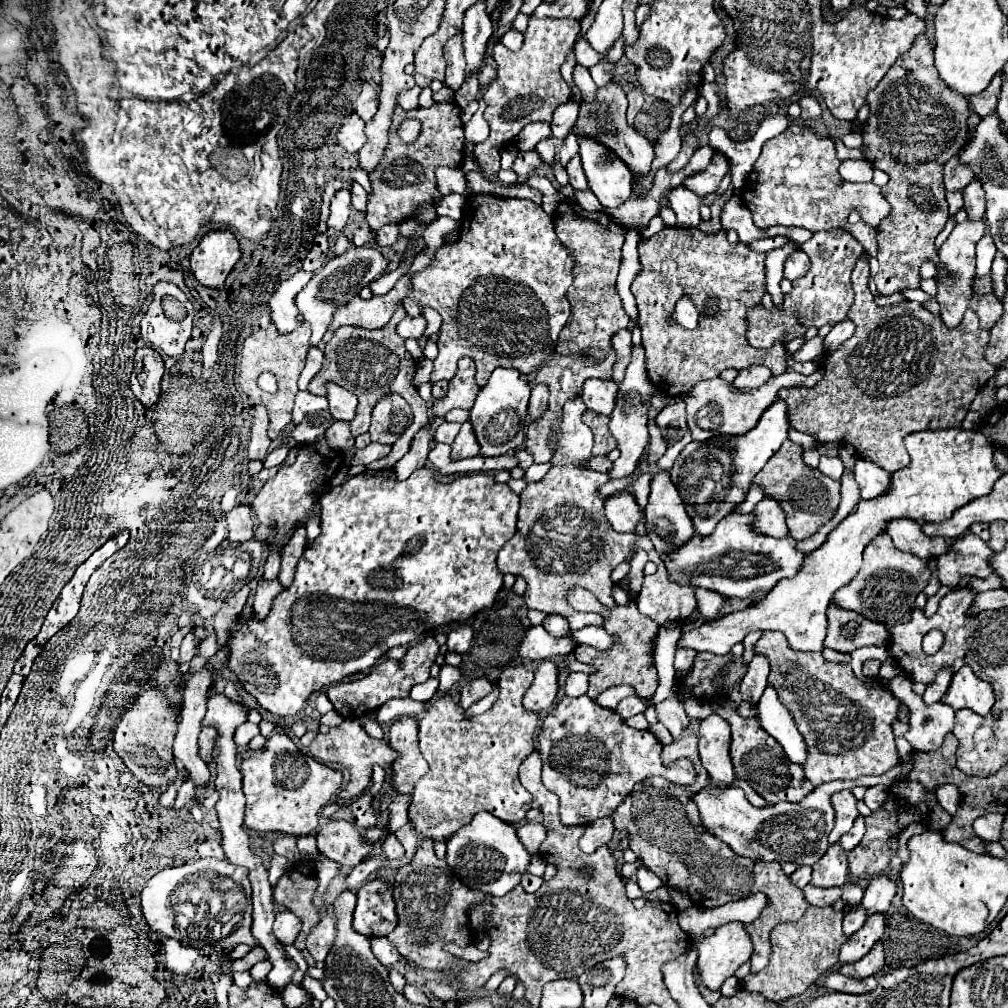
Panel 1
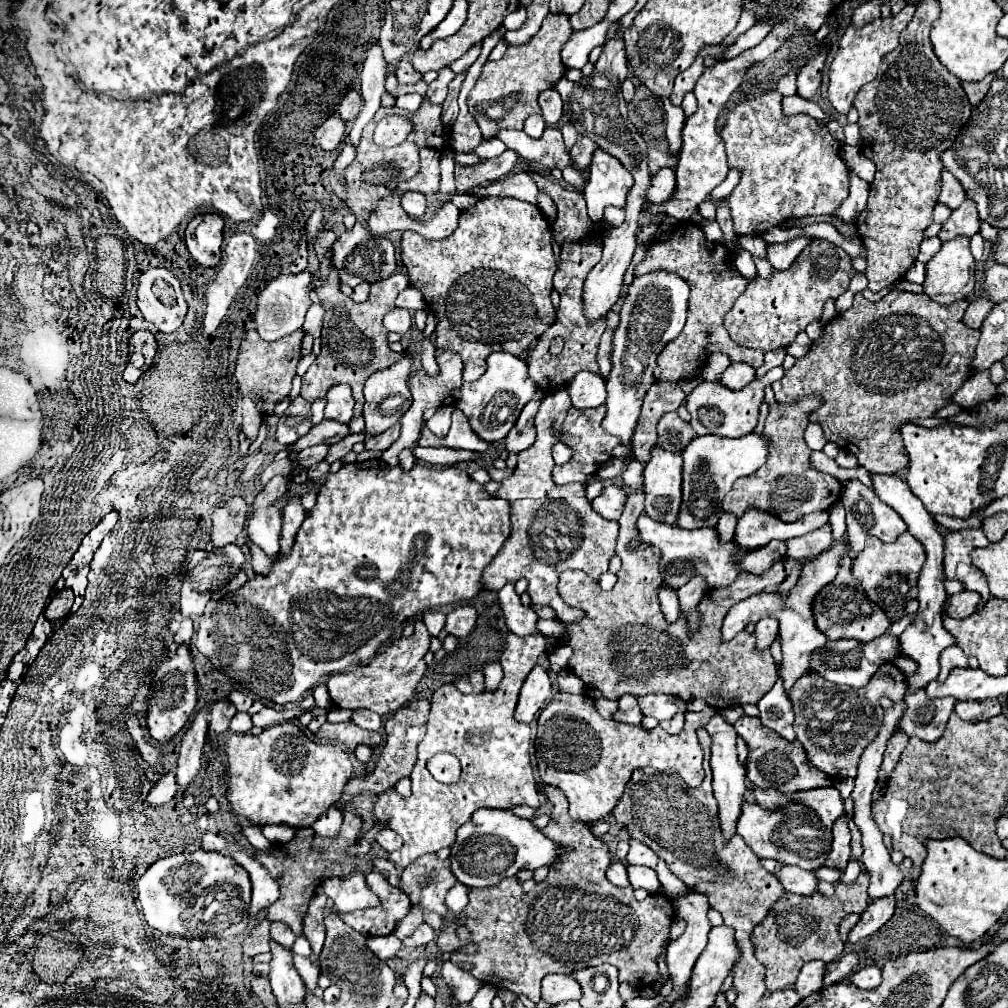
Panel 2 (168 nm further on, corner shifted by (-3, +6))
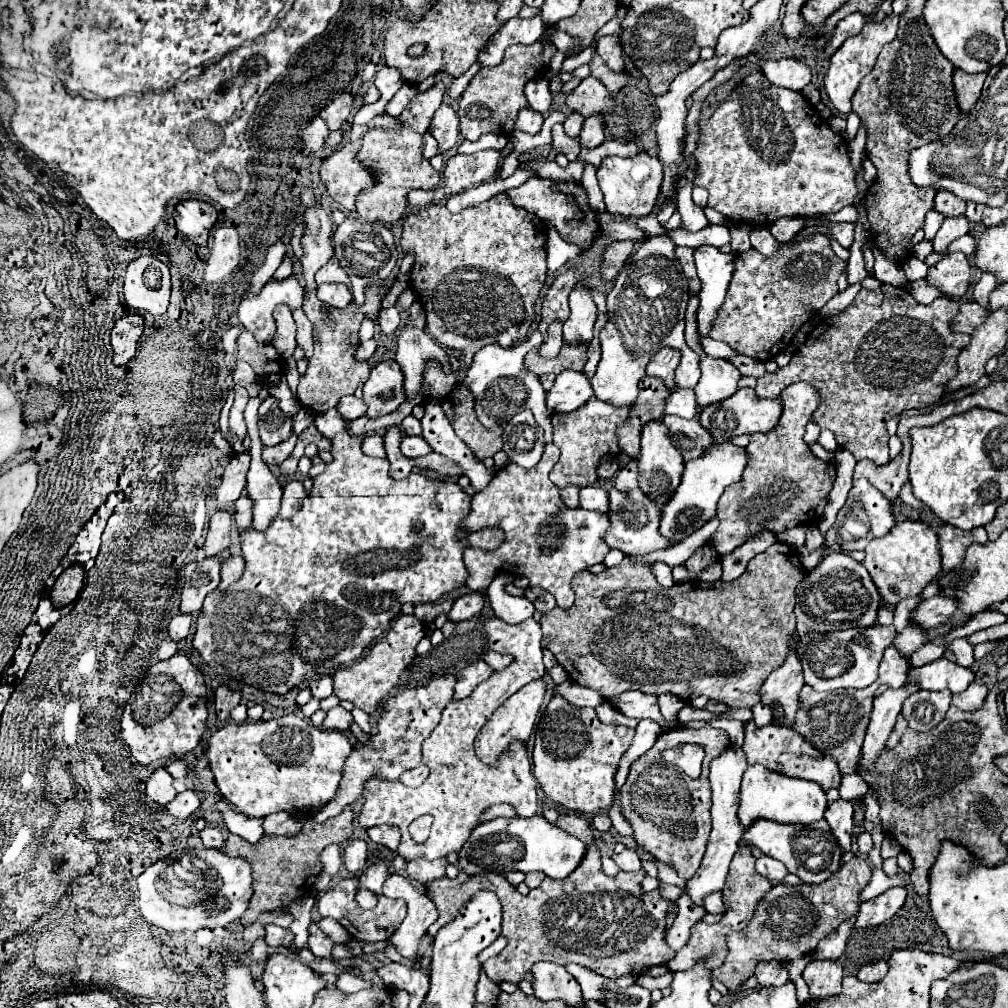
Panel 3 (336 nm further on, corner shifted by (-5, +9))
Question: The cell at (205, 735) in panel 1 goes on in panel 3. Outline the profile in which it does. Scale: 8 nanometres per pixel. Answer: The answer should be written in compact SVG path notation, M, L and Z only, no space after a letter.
M226 686L216 688L216 714L218 714L218 720L228 722L230 710L238 704L240 704L240 692L234 692Z

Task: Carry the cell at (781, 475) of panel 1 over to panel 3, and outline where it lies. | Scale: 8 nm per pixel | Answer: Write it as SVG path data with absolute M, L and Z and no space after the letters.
M806 382L790 384L782 394L782 416L770 432L758 432L750 436L746 450L750 452L750 464L746 466L742 480L726 488L718 502L720 526L712 536L712 542L720 556L730 554L736 546L748 540L754 532L768 528L784 532L794 526L814 524L820 520L824 506L828 504L830 490L836 480L832 464L822 462L812 454L802 440L804 428L812 418L818 404L822 404L820 392Z

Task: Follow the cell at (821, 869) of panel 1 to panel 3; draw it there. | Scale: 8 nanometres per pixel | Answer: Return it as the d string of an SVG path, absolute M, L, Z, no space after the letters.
M838 800L830 804L824 816L844 852L850 852L850 840L852 840L852 828L854 828L852 814L854 814L852 804L846 800Z

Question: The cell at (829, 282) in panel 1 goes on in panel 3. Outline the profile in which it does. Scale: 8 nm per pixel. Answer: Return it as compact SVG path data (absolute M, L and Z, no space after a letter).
M826 236L790 244L790 248L782 248L778 256L770 258L750 250L738 254L734 264L736 272L726 300L718 310L718 320L714 322L710 338L722 340L736 352L762 362L776 356L772 354L772 346L788 346L802 324L838 292L836 282L846 270L846 262L834 254L830 238Z

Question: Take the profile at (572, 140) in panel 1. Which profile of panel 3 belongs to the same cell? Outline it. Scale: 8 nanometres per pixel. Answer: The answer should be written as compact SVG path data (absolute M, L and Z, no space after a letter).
M572 112L572 114L566 118L566 122L564 122L564 130L566 130L566 134L568 134L570 138L578 138L580 128L582 128L582 122L584 122L582 114Z

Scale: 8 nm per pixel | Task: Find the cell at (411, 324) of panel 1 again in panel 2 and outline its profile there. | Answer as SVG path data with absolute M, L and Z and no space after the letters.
M392 309L386 317L384 317L384 327L388 331L394 333L406 333L412 327L412 315L408 309Z

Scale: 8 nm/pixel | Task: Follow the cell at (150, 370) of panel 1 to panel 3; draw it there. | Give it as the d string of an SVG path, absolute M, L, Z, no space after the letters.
M126 314L112 328L114 364L126 366L138 352L138 340L144 332L144 318L140 314Z

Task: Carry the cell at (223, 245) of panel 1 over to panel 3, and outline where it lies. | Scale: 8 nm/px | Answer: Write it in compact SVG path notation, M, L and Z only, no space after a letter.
M202 200L180 202L172 216L176 220L178 232L182 232L182 236L186 236L198 246L208 244L210 230L214 228L218 220L218 212L212 208L212 204L202 202Z

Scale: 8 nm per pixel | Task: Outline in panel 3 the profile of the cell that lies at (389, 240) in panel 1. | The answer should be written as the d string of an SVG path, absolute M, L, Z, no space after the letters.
M438 80L432 88L416 94L406 110L400 114L402 122L406 124L400 132L396 130L370 130L364 136L364 144L360 148L360 160L366 162L366 168L372 172L378 172L376 186L360 192L356 200L356 210L364 222L382 222L382 224L394 224L402 220L406 212L406 194L412 189L433 189L440 184L440 174L432 168L430 160L422 156L424 148L424 134L428 132L430 120L434 112L440 108L442 100L446 96L446 84Z

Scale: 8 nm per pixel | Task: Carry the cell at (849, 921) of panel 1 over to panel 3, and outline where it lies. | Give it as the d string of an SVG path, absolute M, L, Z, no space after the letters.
M852 916L850 920L842 922L834 932L830 932L830 936L826 936L824 940L820 940L818 948L814 950L812 958L822 958L822 960L838 960L842 954L844 954L844 948L846 948L846 942L848 942L848 936L854 928L854 922L856 922L856 916Z

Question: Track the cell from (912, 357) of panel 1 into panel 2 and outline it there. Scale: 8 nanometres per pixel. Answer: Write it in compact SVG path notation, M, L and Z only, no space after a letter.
M890 291L890 293L884 295L878 303L870 303L870 301L866 301L866 299L862 297L862 293L856 293L854 305L852 305L848 311L836 315L836 317L824 327L822 337L816 339L816 341L812 341L810 351L808 351L802 359L796 359L794 367L788 369L788 371L784 371L784 377L782 377L780 381L774 381L774 383L772 383L774 397L776 397L778 403L794 403L798 397L804 397L804 395L810 395L810 393L822 395L824 405L822 405L818 411L814 411L814 413L810 415L810 421L822 425L824 437L826 437L828 441L834 441L840 449L846 449L846 451L854 453L856 459L858 459L858 463L860 463L862 467L866 467L868 471L872 471L872 473L896 473L896 471L904 469L904 465L908 463L908 457L904 455L904 443L902 443L900 433L894 431L894 425L896 425L896 423L902 423L902 421L906 421L906 419L926 419L926 417L932 417L938 409L942 409L942 407L948 405L950 397L952 397L952 395L962 387L962 383L970 377L970 363L972 363L972 359L974 359L974 349L976 349L976 343L978 343L978 339L980 339L980 331L968 329L968 327L962 323L962 315L964 315L966 307L968 307L968 301L964 301L964 299L960 299L960 301L956 301L956 303L950 303L950 305L938 305L938 303L932 301L926 293L914 295L914 293L906 293L906 291Z

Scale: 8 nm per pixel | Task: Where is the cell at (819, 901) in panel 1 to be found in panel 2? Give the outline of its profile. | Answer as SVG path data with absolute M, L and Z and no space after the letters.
M784 867L774 873L782 883L784 891L796 895L812 895L816 891L816 875L800 867Z

